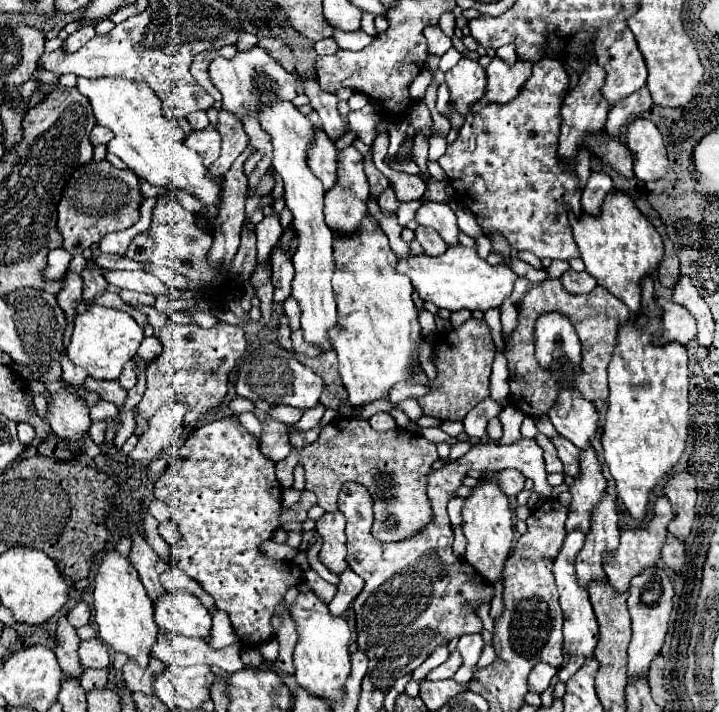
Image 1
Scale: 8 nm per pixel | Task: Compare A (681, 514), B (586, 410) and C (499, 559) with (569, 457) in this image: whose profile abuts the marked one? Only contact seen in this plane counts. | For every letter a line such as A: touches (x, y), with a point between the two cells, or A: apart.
A: apart
B: touches (570, 441)
C: apart

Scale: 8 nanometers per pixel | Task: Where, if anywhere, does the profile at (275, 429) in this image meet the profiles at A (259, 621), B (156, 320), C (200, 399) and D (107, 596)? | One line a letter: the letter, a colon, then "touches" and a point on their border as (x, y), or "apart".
A: touches (262, 453)
B: apart
C: apart
D: apart

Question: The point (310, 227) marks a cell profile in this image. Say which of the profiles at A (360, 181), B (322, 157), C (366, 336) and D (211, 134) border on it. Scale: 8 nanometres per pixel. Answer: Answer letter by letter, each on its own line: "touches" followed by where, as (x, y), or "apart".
A: touches (323, 216)
B: touches (308, 162)
C: touches (334, 293)
D: apart

